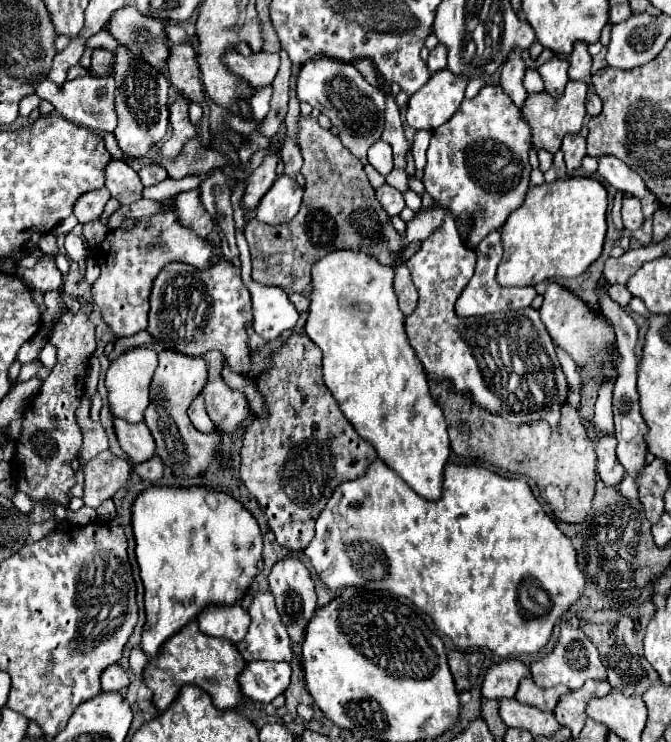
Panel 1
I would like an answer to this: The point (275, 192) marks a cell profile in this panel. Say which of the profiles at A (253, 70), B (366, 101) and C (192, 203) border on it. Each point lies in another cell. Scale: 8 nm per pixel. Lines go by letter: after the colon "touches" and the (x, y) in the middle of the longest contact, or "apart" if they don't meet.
A: apart
B: apart
C: apart

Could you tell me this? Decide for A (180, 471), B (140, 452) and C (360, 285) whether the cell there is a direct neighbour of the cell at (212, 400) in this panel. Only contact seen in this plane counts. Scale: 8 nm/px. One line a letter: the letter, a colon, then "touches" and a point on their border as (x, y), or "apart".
A: touches (208, 374)
B: apart
C: apart

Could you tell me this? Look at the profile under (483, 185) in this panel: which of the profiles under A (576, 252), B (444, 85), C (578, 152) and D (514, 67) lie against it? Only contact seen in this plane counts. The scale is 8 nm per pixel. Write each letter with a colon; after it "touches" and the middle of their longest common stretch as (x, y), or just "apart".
A: touches (516, 208)
B: touches (449, 117)
C: apart
D: touches (508, 96)

